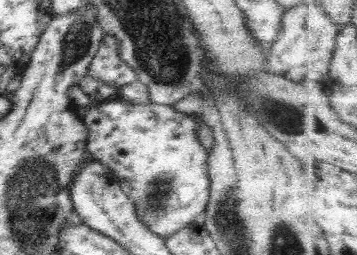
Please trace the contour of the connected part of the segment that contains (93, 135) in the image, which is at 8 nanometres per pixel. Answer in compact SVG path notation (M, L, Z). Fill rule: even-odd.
M120 97L91 104L83 120L88 129L85 147L87 155L109 167L110 171L130 188L129 196L134 200L139 220L143 221L152 233L164 239L194 224L196 217L205 211L209 200L209 152L197 140L198 127L202 125L200 121L202 119L198 115L178 112L171 105L152 102L148 105L136 105Z

